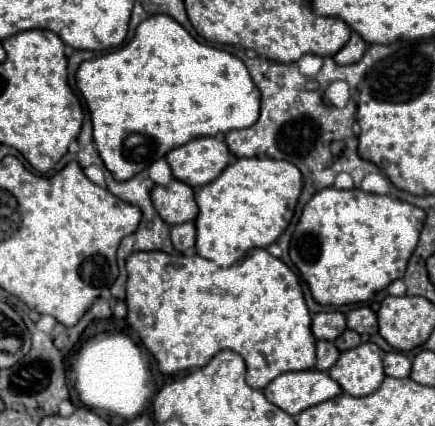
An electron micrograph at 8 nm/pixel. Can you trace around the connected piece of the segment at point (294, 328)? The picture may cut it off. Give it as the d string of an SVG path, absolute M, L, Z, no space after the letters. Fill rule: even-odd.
M254 248L247 253L247 257L243 261L239 261L239 265L235 263L231 269L219 269L213 261L203 259L199 255L169 255L169 253L161 253L161 251L139 251L139 253L131 253L127 257L127 295L129 295L129 303L127 303L127 323L139 333L143 345L153 353L153 357L157 359L157 367L161 373L165 375L175 375L179 371L191 369L191 367L203 367L209 363L209 359L219 353L221 349L231 349L235 353L239 353L245 359L247 371L251 377L247 377L247 383L255 389L263 389L269 381L273 381L273 377L277 377L277 373L285 373L285 371L293 371L293 369L311 369L315 365L315 337L311 333L311 313L305 305L303 293L301 293L301 285L297 275L277 257L269 255L265 249ZM213 285L225 285L225 295L215 295L209 289Z

